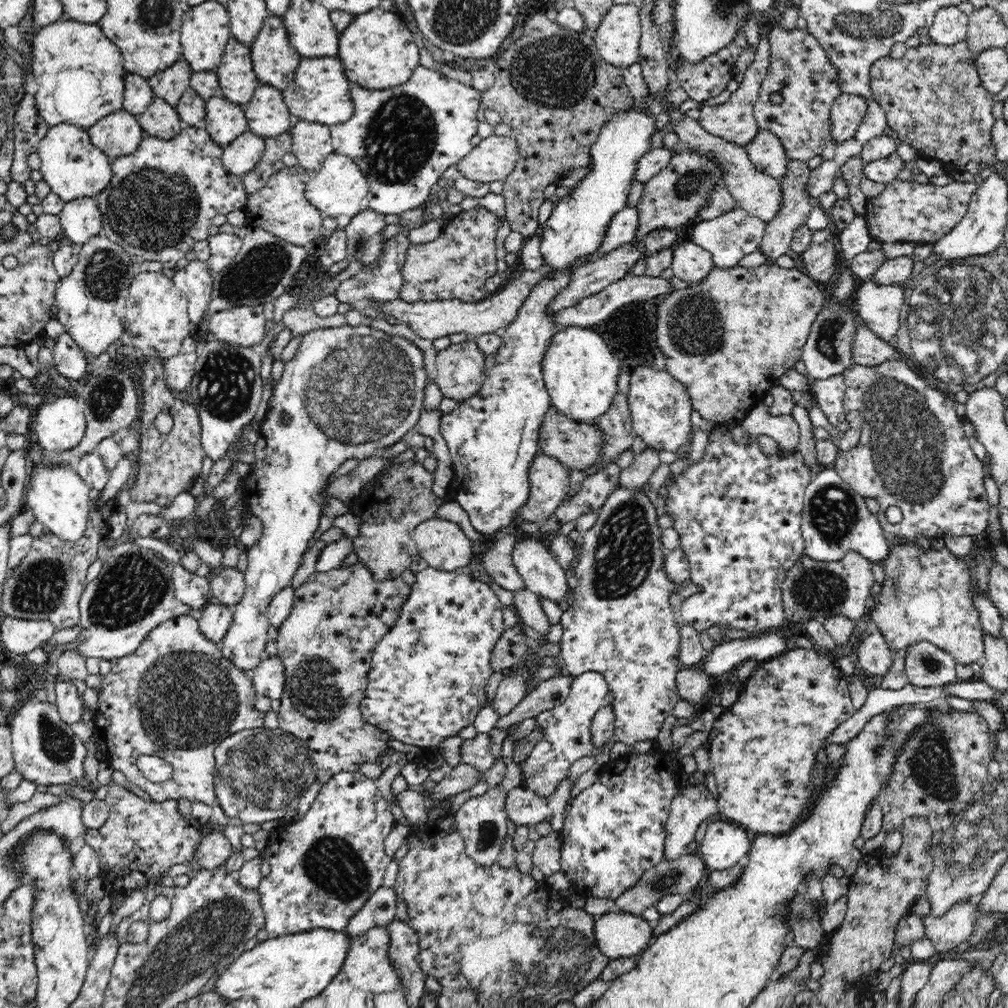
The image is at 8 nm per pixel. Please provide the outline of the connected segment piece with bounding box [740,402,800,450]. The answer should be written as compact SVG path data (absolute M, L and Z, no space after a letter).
M763 402L756 405L740 423L751 442L757 442L758 436L770 436L785 450L798 446L800 431L794 417L791 414L772 415Z

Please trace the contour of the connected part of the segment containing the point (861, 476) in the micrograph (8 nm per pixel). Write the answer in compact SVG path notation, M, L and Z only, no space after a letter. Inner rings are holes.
M898 357L896 360L891 359L882 362L876 366L862 366L860 364L852 364L844 372L844 384L846 385L845 397L843 402L843 412L858 412L859 416L850 422L850 428L860 432L860 438L856 446L848 451L840 451L838 458L833 462L832 468L836 469L836 472L847 482L852 489L856 490L861 497L875 498L879 502L878 520L880 525L885 530L886 534L890 534L898 538L899 540L910 540L916 542L918 538L926 536L926 538L933 539L934 537L945 538L946 536L976 536L982 531L986 530L989 525L989 511L990 504L986 496L986 489L984 489L984 464L974 454L969 438L964 433L964 420L958 417L956 411L955 399L952 395L945 392L940 392L936 388L931 388L926 384L927 380L924 380L923 375L918 375L912 370L910 363L906 362L906 359ZM890 506L898 506L902 511L902 521L897 524L891 524L886 519L886 509Z

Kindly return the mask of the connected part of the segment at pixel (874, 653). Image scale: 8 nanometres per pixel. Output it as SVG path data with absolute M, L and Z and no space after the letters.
M880 632L862 637L862 642L858 645L857 660L864 672L883 675L892 668L894 651L888 647Z

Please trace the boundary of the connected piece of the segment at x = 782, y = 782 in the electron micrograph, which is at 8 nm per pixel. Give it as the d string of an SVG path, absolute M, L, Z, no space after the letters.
M796 647L787 650L782 656L772 658L772 660L758 661L756 670L752 672L752 676L749 676L748 679L737 701L728 710L724 710L709 732L709 770L714 775L719 792L719 798L716 799L718 810L722 813L722 816L730 818L737 826L743 826L751 835L784 835L790 833L799 824L800 818L804 816L804 812L808 808L808 803L812 800L812 794L814 794L816 787L810 779L810 774L812 774L812 766L816 762L816 752L824 751L827 748L826 742L824 742L826 736L832 734L836 730L836 726L846 722L855 713L855 709L850 699L846 675L815 648Z

